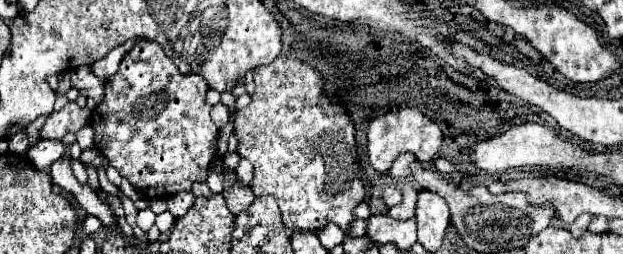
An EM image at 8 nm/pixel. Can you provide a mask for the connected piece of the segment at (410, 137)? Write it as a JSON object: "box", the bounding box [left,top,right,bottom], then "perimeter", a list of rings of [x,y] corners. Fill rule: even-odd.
{"box":[367,109,443,175],"perimeter":[[[401,109],[401,111],[395,111],[395,113],[385,113],[381,117],[371,119],[369,127],[367,127],[369,165],[381,175],[385,175],[391,169],[393,161],[401,153],[413,153],[417,157],[417,161],[421,161],[421,163],[433,161],[441,143],[443,143],[443,133],[441,133],[439,125],[433,123],[431,119],[427,119],[417,109]]]}

